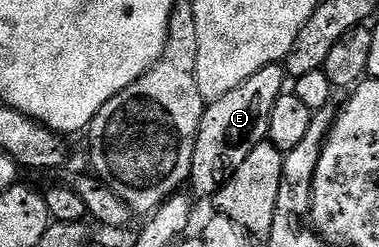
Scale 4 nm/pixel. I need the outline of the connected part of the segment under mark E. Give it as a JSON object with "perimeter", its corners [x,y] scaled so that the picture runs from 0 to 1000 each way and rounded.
{"perimeter":[[[710,255],[697,263],[697,279],[665,296],[654,328],[612,360],[612,377],[591,377],[591,393],[562,405],[536,445],[496,729],[522,794],[557,802],[578,761],[580,729],[644,668],[644,636],[654,636],[670,591],[704,559],[718,425],[728,425],[757,352],[752,267],[744,255]]]}

